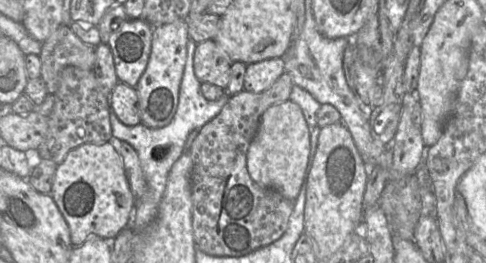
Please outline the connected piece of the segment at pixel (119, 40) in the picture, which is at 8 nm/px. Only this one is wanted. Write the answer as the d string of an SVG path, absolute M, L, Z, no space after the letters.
M128 18L105 41L113 54L117 78L136 87L146 69L152 47L153 27L145 19Z

